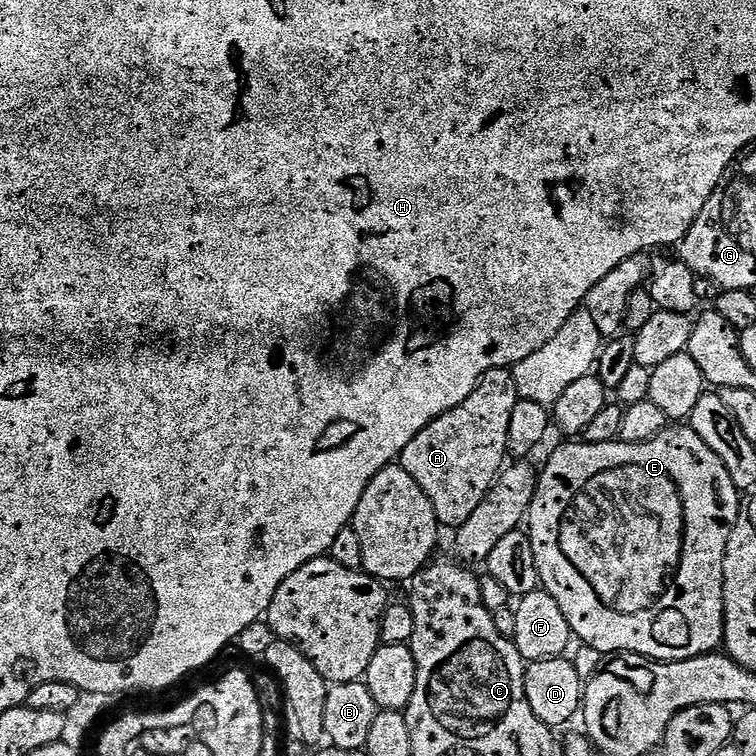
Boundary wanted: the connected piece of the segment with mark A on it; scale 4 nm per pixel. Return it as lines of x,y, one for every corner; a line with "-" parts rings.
491,368
485,376
480,379
480,385
472,391
470,398
454,410
443,412
437,420
430,422
414,437
406,446
406,450
398,457
400,467
422,486
426,498
434,506
436,520
445,529
457,530
470,518
474,510
481,506
482,500
486,498
487,492
500,475
506,464
508,456
508,435
510,434
510,414
514,414
514,406
518,397
514,378
507,368

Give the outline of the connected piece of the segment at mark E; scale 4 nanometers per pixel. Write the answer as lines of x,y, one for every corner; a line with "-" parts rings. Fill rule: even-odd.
669,426
652,440
641,444
625,444
623,440
611,440
605,444
564,442
552,452
552,457
541,467
536,482
536,493
529,507
526,531
534,546
534,562
538,562
538,574
543,591
558,602
562,614
572,627
572,635
584,646
591,646
601,654
633,652
649,656
652,660
689,660
717,651
724,642
724,559
730,542
732,528
738,522
742,507
742,492
734,486
730,470
710,450
710,446
691,426

